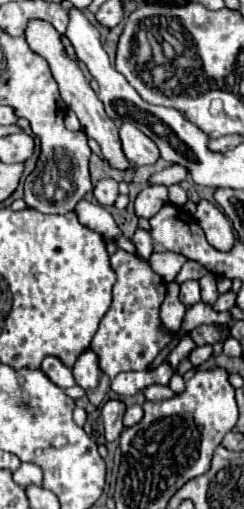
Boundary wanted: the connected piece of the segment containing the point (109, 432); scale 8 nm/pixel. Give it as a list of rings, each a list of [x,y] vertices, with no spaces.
[[[111,399],[101,407],[101,417],[105,425],[105,439],[115,441],[119,433],[123,431],[123,415],[125,415],[125,404],[122,401]]]

